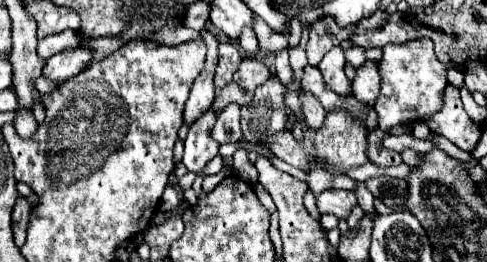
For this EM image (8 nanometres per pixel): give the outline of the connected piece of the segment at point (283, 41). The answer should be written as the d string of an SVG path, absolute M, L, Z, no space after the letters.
M261 19L255 21L255 34L258 39L259 47L268 52L277 52L284 48L288 48L288 36L285 34L275 33L267 23L263 23Z

